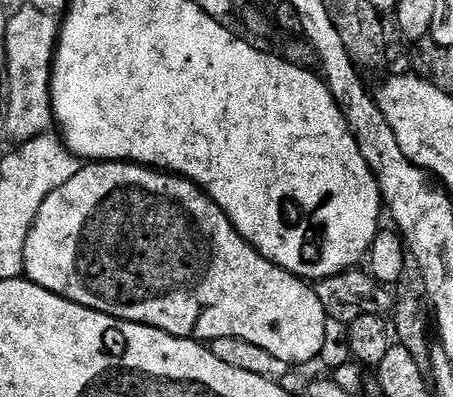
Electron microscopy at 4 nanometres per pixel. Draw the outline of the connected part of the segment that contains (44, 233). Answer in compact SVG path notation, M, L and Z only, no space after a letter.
M89 162L79 170L79 174L75 174L75 178L71 178L71 182L63 182L59 190L52 192L47 202L39 206L39 214L35 218L33 229L29 231L25 248L24 275L31 283L43 286L43 290L53 292L56 296L84 308L113 316L116 320L146 324L172 336L196 337L201 342L212 342L219 338L243 339L267 350L277 362L287 364L285 366L305 366L301 364L311 363L325 348L327 317L323 310L323 302L319 302L316 291L300 276L292 276L287 270L283 270L278 264L272 264L270 260L263 258L263 254L255 251L237 233L227 214L219 210L219 206L204 190L182 176L147 168L144 164Z

